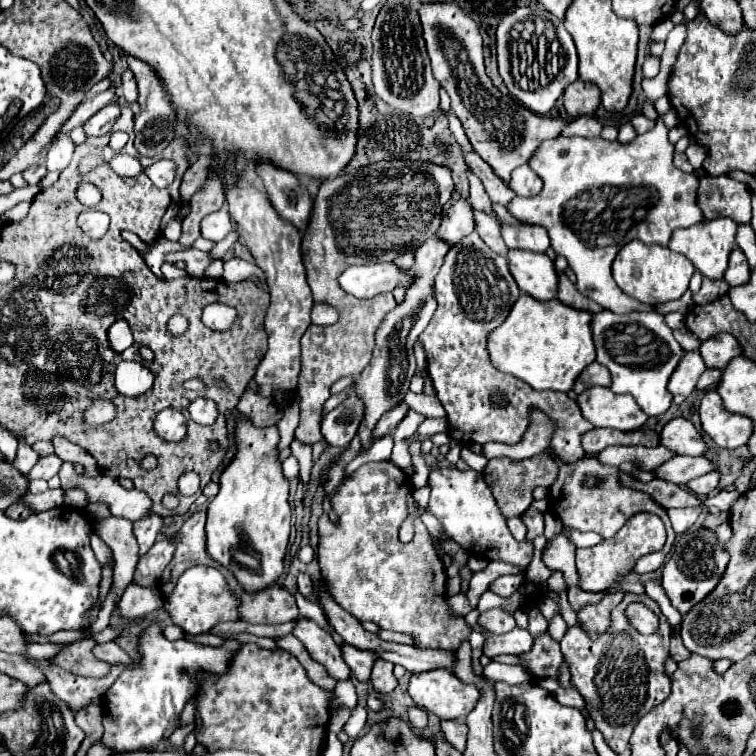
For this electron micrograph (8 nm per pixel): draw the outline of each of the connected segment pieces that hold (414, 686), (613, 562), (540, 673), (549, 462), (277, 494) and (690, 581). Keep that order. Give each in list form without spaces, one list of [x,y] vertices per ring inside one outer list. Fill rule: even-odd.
[[[450,669],[412,675],[408,693],[416,707],[432,711],[440,719],[464,719],[480,699],[480,691],[464,685]]]
[[[638,513],[626,521],[626,525],[618,531],[614,539],[606,539],[604,543],[588,549],[576,549],[576,565],[580,573],[580,587],[586,591],[604,591],[618,581],[618,577],[626,575],[634,561],[638,561],[646,553],[654,553],[662,549],[666,543],[666,529],[660,517],[652,513]]]
[[[548,631],[534,637],[534,645],[530,653],[520,655],[520,665],[528,671],[534,681],[542,681],[546,677],[558,677],[558,669],[562,665],[560,643],[554,641]]]
[[[546,451],[528,457],[526,461],[510,461],[510,457],[500,457],[500,459],[496,457],[490,459],[484,469],[484,479],[492,487],[494,499],[498,501],[504,515],[522,515],[534,501],[532,491],[536,487],[550,487],[556,481],[556,477],[558,477],[558,463]],[[508,499],[512,499],[512,503]]]
[[[236,411],[234,417],[236,421],[236,431],[234,431],[234,441],[236,441],[236,455],[234,459],[224,467],[220,481],[218,481],[218,495],[212,499],[208,507],[208,523],[206,523],[206,535],[208,535],[208,553],[228,567],[234,577],[248,589],[256,591],[262,589],[274,581],[280,579],[282,575],[282,559],[286,553],[288,537],[290,537],[290,505],[288,505],[288,489],[290,483],[282,473],[282,461],[278,459],[278,443],[280,443],[280,433],[276,427],[254,427],[250,419]],[[246,535],[248,547],[242,549],[238,545],[238,537]]]
[[[696,523],[686,533],[676,535],[674,553],[662,571],[662,587],[666,589],[670,603],[682,615],[686,615],[696,603],[700,603],[706,595],[710,595],[716,589],[718,581],[726,571],[728,561],[730,561],[730,555],[726,553],[724,545],[718,541],[714,529],[708,529]]]

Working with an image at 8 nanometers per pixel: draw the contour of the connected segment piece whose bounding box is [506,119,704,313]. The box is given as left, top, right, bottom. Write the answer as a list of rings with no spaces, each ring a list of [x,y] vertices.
[[[656,119],[656,125],[644,133],[636,135],[630,143],[620,145],[618,141],[604,141],[600,137],[556,137],[544,141],[534,157],[530,159],[530,167],[544,181],[540,195],[524,199],[514,197],[506,207],[510,215],[528,225],[544,225],[550,237],[550,247],[568,259],[570,269],[576,273],[576,287],[582,295],[600,303],[604,309],[614,313],[632,313],[632,311],[654,311],[652,305],[644,305],[618,289],[612,279],[612,261],[616,253],[632,239],[640,239],[644,243],[668,245],[674,229],[692,227],[704,221],[702,211],[696,203],[698,177],[694,173],[684,173],[672,163],[674,145],[668,141],[668,127],[662,119]]]

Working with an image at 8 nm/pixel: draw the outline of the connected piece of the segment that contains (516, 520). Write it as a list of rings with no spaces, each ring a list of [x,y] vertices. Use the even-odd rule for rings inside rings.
[[[508,517],[508,527],[514,537],[518,537],[520,541],[526,539],[526,525],[524,525],[522,517]]]

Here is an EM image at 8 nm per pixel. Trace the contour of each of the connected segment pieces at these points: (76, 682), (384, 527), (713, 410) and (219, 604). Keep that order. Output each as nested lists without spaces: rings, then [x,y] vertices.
[[[48,659],[48,669],[42,669],[42,673],[46,675],[46,679],[52,687],[52,693],[58,699],[66,701],[74,713],[78,713],[82,707],[86,707],[92,699],[102,697],[122,671],[124,671],[124,665],[112,665],[108,677],[102,677],[102,679],[88,677],[86,679],[86,677],[64,671],[52,659]]]
[[[390,461],[360,467],[332,501],[338,525],[328,515],[318,519],[320,569],[336,603],[358,621],[372,621],[380,629],[406,633],[420,649],[458,651],[460,643],[470,637],[472,627],[464,617],[450,613],[446,569],[428,529],[420,519],[414,519],[414,539],[410,543],[398,539],[398,529],[408,517],[406,495],[410,491],[408,475]]]
[[[710,391],[702,397],[698,415],[702,421],[702,429],[712,437],[714,443],[724,449],[746,445],[754,429],[754,423],[748,417],[726,411],[716,391]]]
[[[196,565],[186,569],[186,573],[182,573],[182,577],[174,587],[174,593],[170,593],[164,599],[164,609],[170,615],[172,623],[178,625],[188,635],[210,633],[210,629],[222,621],[238,621],[240,619],[238,607],[240,599],[232,593],[224,575],[218,569],[206,565]]]

